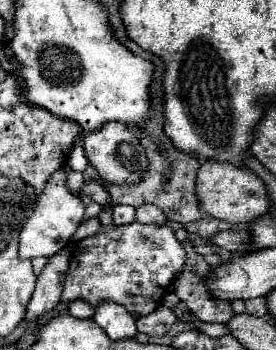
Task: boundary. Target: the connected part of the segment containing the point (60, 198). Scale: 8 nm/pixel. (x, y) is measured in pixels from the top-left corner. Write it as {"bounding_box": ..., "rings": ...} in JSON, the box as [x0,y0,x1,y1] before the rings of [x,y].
{"bounding_box":[19,162,85,258],"rings":[[[67,162],[65,166],[61,166],[57,170],[57,174],[51,176],[45,190],[39,194],[33,214],[27,218],[27,222],[23,224],[23,228],[19,232],[19,254],[21,254],[21,258],[35,258],[35,256],[55,254],[57,250],[61,250],[69,242],[69,238],[77,230],[79,222],[83,220],[85,204],[83,204],[79,194],[73,194],[67,188],[67,182],[65,182],[69,172],[71,172],[71,164]]]}

